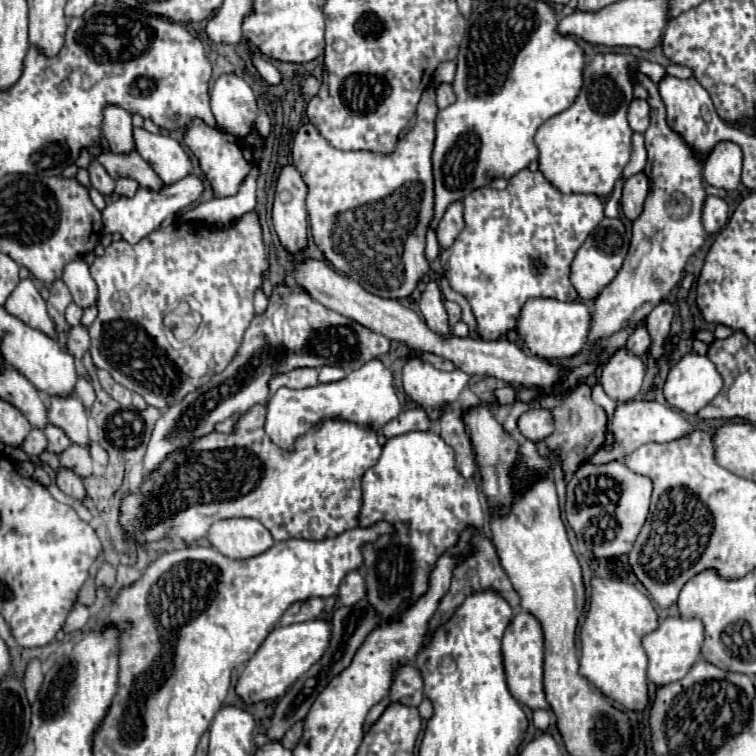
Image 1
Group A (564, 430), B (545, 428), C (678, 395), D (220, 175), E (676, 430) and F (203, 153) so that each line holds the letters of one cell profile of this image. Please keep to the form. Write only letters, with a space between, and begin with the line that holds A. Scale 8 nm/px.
A
B
C
D F
E

